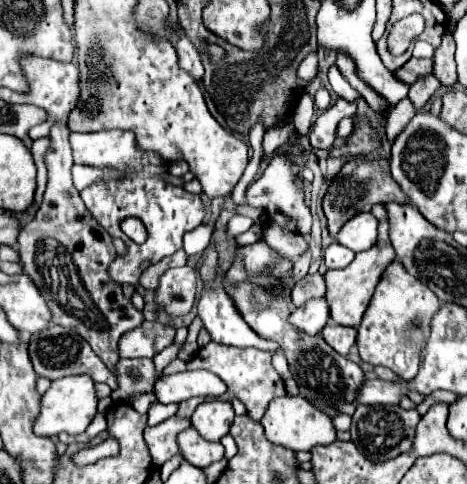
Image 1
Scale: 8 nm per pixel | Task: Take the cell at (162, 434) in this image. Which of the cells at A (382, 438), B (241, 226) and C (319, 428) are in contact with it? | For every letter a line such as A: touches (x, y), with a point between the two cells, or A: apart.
A: apart
B: apart
C: apart

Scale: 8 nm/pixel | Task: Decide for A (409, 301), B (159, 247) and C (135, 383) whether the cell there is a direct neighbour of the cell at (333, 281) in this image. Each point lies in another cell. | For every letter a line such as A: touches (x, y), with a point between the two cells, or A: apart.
A: touches (373, 293)
B: apart
C: apart

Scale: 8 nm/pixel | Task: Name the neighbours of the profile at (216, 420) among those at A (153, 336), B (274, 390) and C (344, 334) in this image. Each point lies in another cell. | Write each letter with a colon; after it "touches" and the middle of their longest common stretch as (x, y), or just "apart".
A: apart
B: touches (225, 400)
C: apart

